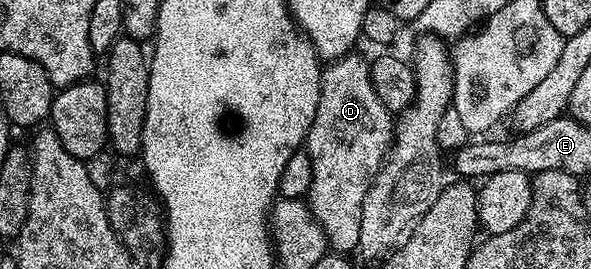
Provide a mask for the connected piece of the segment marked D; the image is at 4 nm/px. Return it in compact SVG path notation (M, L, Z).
M356 53L344 54L323 67L318 112L314 112L306 139L312 165L306 201L324 229L329 247L336 252L357 249L358 232L362 232L362 200L366 200L366 192L383 168L394 141L394 118L374 92L369 59Z

